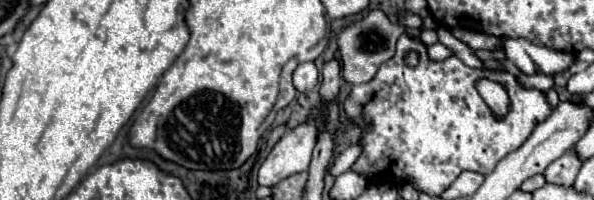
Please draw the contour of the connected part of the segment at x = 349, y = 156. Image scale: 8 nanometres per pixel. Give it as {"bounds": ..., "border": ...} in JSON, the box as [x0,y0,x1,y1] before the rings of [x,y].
{"bounds":[327,146,361,176],"border":[[[349,146],[343,154],[339,154],[339,156],[335,158],[335,162],[327,168],[327,172],[329,172],[331,176],[339,176],[339,174],[347,172],[347,170],[351,168],[351,164],[359,158],[359,154],[361,154],[361,146]]]}

